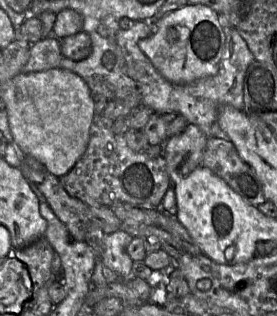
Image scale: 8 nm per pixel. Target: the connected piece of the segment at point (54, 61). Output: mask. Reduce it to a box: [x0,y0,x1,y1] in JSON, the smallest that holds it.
[22,19,255,140]

